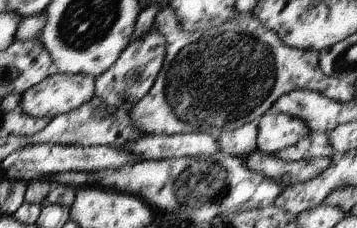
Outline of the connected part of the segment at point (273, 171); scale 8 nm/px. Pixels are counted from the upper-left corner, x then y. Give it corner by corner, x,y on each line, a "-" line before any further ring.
255,149
246,155
244,165
251,171
257,172
260,176
265,176
275,180
282,187
297,182
304,182
314,177
320,176
322,171
328,169
331,157
318,157
310,160
296,162
284,162
274,155
267,155

